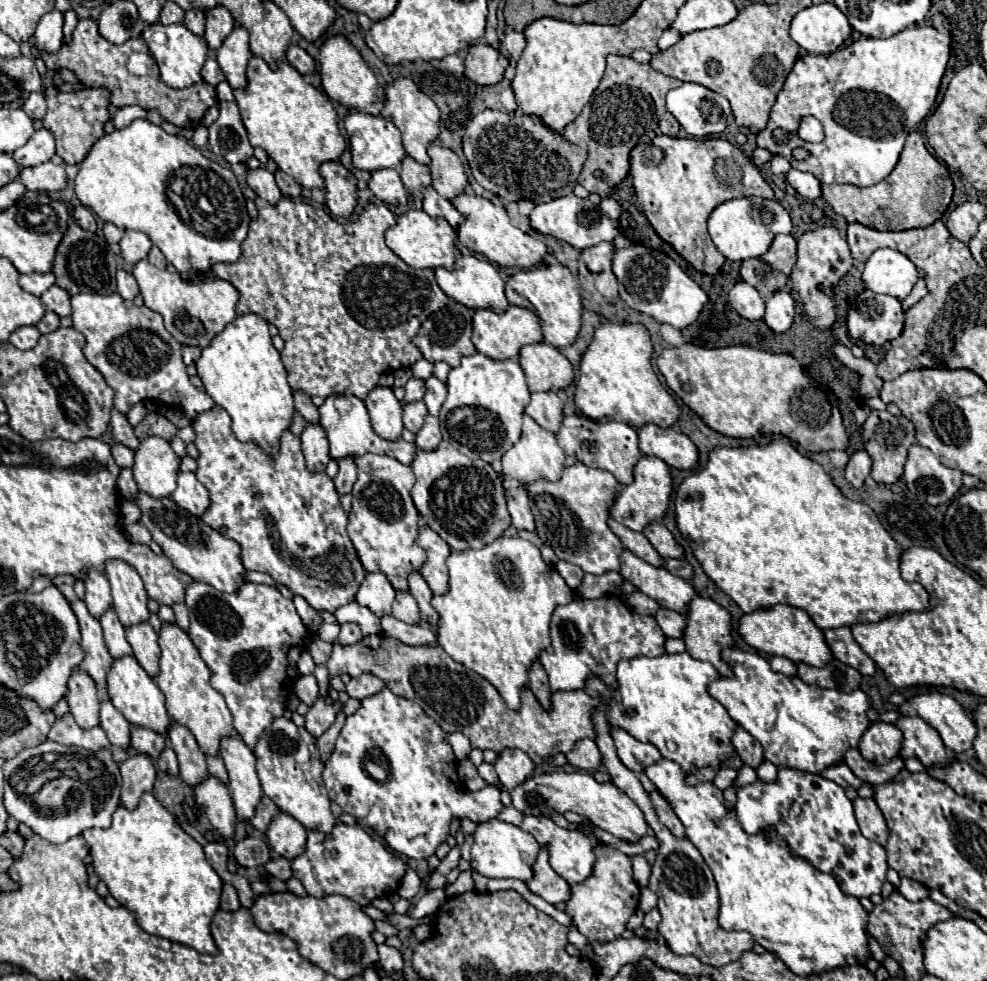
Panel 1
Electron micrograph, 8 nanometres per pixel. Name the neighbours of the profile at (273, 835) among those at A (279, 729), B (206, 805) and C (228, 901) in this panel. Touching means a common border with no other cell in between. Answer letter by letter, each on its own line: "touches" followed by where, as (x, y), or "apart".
A: touches (294, 818)
B: apart
C: apart

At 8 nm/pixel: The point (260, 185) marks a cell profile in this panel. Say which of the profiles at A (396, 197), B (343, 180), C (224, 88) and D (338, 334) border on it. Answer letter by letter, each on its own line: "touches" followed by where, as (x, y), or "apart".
A: apart
B: apart
C: apart
D: touches (268, 201)

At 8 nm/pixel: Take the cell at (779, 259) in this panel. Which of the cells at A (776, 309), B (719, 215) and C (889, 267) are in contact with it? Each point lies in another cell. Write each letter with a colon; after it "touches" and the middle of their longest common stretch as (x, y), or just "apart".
A: touches (774, 293)
B: touches (768, 248)
C: apart

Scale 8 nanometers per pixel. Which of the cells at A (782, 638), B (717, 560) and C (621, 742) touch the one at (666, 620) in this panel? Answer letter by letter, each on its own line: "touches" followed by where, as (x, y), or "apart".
A: apart
B: apart
C: apart

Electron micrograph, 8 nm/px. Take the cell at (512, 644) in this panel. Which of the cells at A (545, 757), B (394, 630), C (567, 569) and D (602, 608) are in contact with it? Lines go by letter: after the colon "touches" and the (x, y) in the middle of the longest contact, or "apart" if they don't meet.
A: touches (484, 679)
B: touches (436, 635)
C: touches (564, 580)
D: touches (549, 627)

